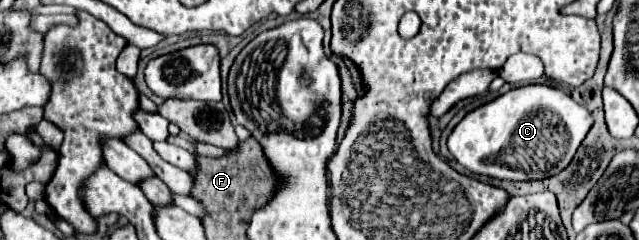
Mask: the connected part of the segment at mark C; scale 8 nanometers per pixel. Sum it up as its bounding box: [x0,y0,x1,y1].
[447,85,593,181]

